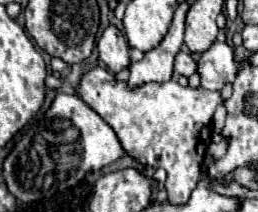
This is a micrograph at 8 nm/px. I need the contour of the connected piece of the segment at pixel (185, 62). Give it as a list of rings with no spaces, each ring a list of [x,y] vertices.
[[[179,52],[175,56],[175,76],[191,76],[197,70],[197,62],[189,52]]]

